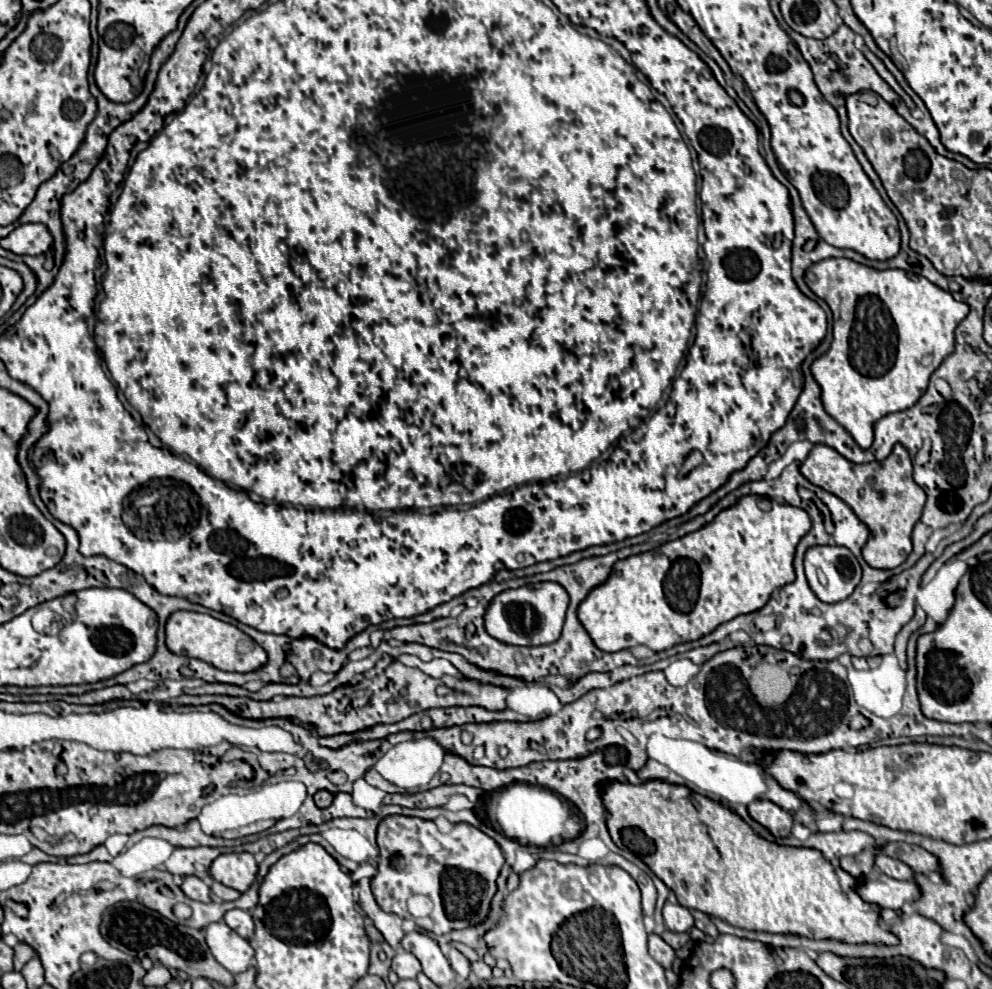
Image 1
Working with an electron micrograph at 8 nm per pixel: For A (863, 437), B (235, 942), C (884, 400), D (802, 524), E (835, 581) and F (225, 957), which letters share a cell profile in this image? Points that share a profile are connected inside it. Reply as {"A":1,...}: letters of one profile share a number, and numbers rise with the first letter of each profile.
{"A":1,"B":2,"C":1,"D":3,"E":4,"F":2}

